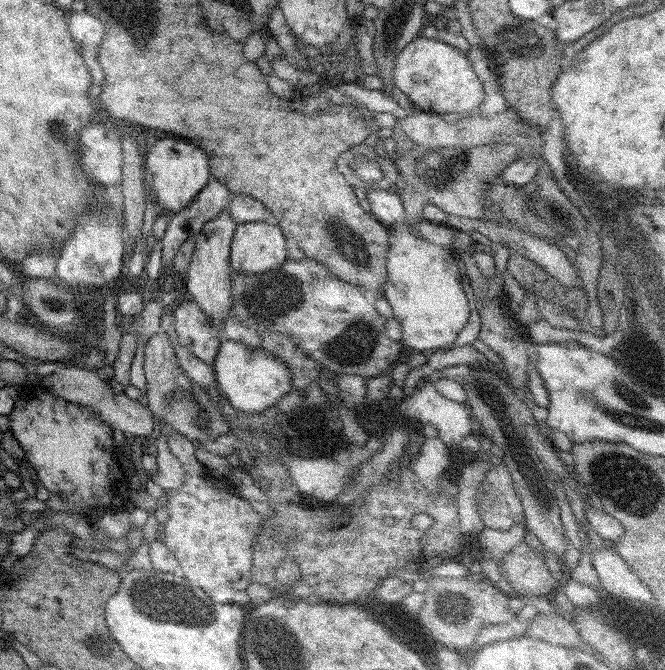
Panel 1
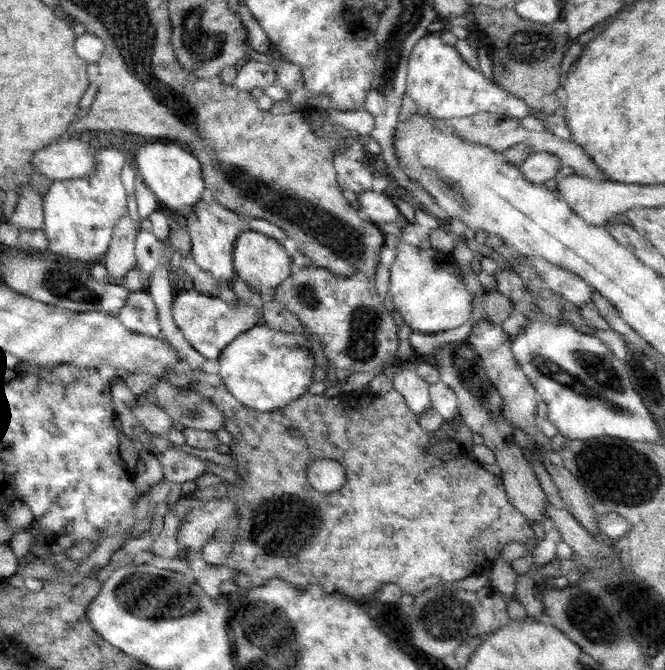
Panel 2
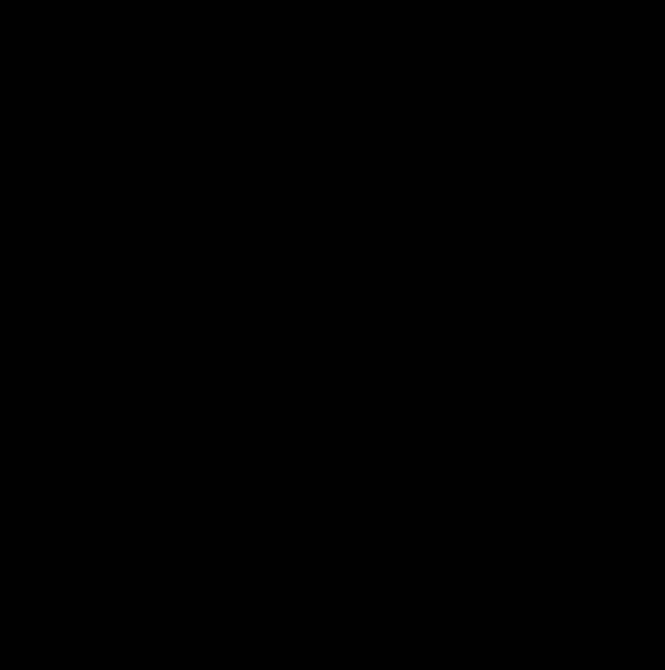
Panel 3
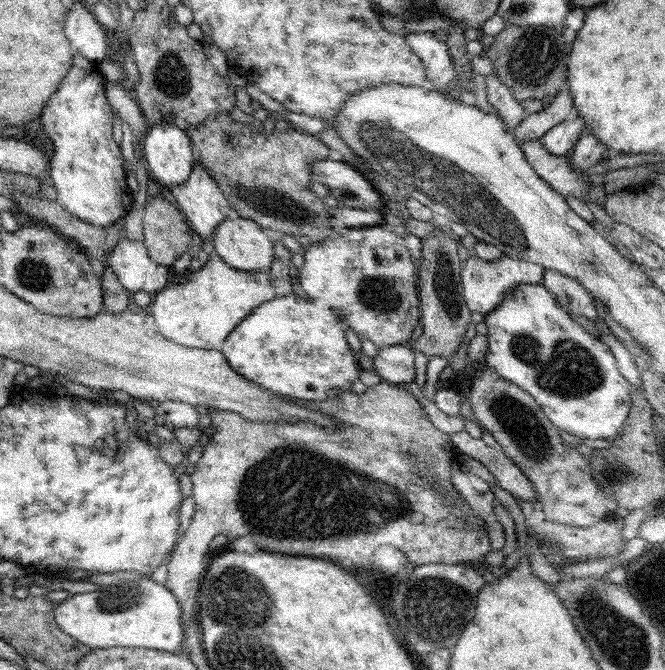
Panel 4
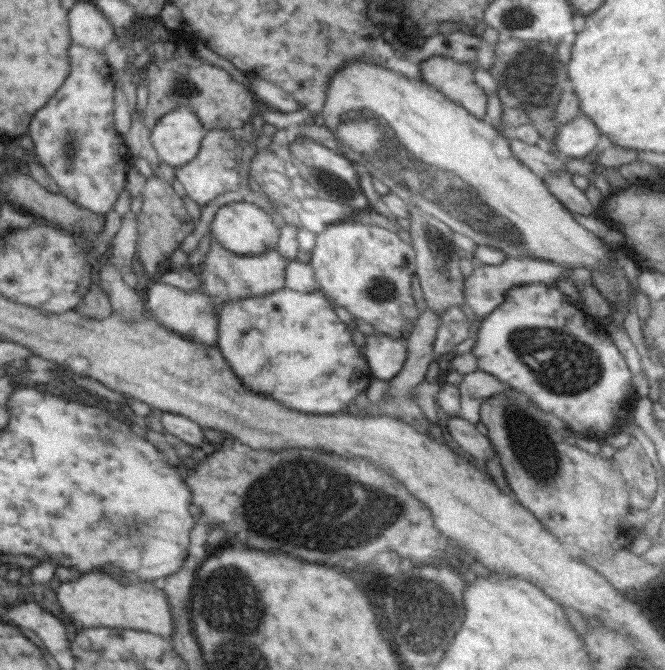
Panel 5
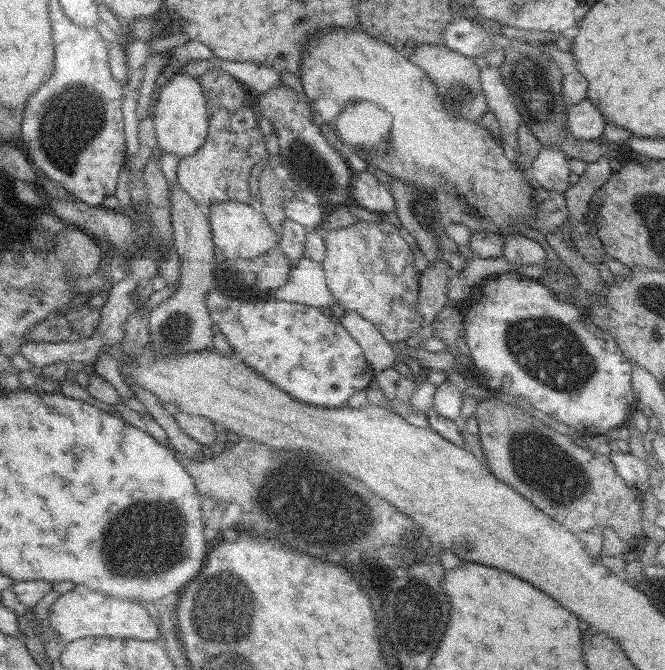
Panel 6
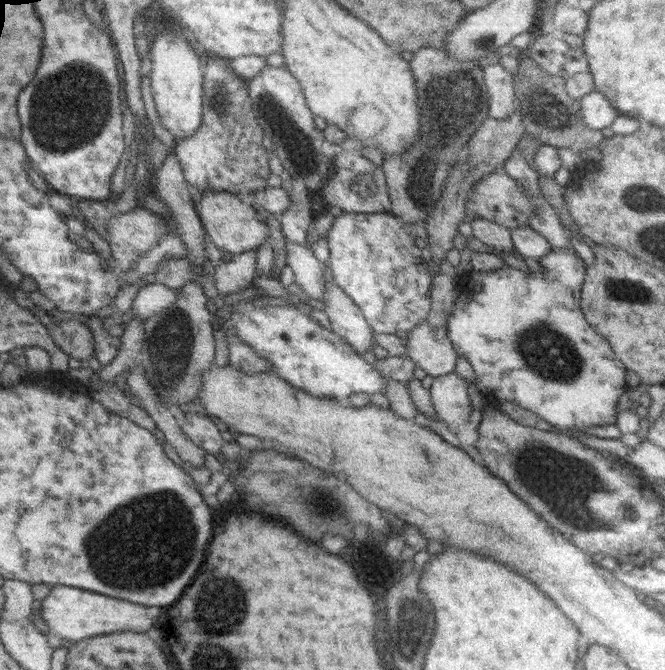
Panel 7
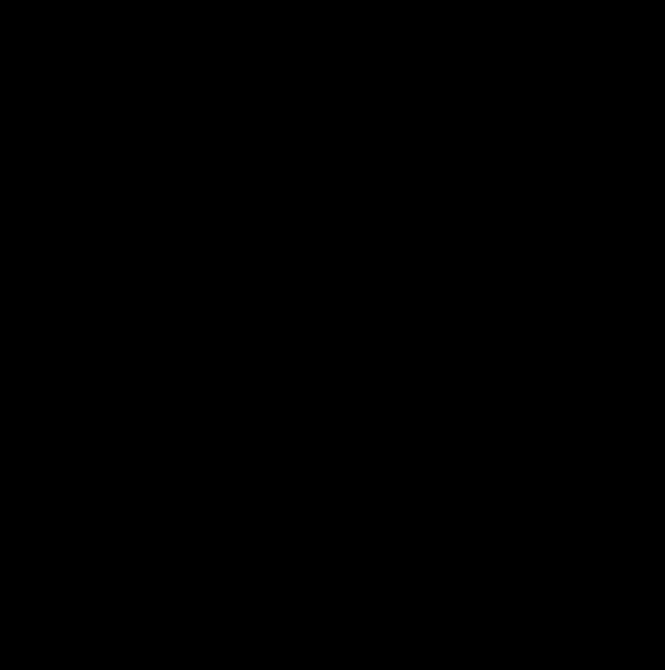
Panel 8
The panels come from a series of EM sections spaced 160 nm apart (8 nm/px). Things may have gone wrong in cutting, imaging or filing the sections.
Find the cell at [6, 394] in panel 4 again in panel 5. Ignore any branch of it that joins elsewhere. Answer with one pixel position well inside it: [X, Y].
[4, 353]

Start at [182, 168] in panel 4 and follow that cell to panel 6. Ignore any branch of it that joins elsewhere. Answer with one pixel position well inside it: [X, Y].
[181, 118]

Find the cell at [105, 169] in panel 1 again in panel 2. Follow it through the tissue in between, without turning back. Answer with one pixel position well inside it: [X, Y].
[70, 158]

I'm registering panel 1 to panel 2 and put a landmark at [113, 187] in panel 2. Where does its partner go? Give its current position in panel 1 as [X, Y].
[121, 185]

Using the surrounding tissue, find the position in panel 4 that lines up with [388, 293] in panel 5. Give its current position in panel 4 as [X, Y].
[391, 290]

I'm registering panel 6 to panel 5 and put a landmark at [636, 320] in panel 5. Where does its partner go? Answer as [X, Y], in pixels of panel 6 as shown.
[633, 316]

